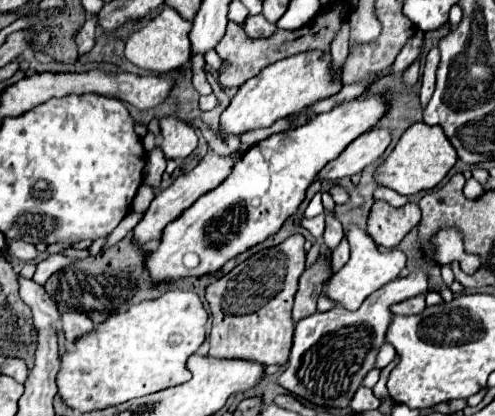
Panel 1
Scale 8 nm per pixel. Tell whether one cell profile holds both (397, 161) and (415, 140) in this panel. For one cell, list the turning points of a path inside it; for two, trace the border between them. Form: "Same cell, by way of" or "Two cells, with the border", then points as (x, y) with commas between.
Same cell, by way of (406, 145)

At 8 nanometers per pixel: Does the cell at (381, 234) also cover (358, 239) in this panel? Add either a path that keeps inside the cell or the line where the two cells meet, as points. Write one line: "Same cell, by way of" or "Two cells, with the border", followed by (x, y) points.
Two cells, with the border (366, 230), (366, 232), (369, 234), (369, 237), (371, 237), (371, 239), (380, 248), (384, 250), (397, 248)

